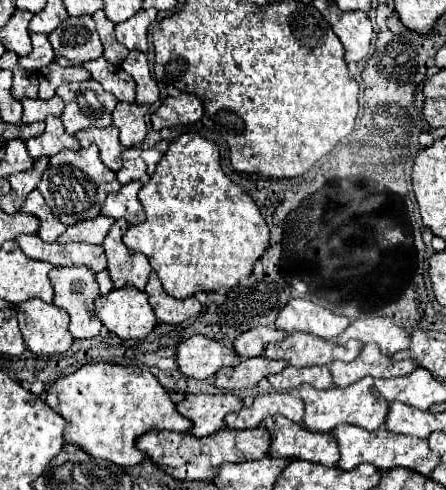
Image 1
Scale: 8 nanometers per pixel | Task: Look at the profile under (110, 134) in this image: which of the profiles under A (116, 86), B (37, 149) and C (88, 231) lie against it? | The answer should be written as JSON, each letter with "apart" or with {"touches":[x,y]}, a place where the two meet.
{"A":"apart","B":{"touches":[77,140]},"C":"apart"}

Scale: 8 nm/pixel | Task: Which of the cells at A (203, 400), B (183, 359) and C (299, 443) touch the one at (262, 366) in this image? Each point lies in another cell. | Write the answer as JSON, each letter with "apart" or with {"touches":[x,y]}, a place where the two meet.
{"A":{"touches":[229,391]},"B":{"touches":[226,366]},"C":"apart"}

